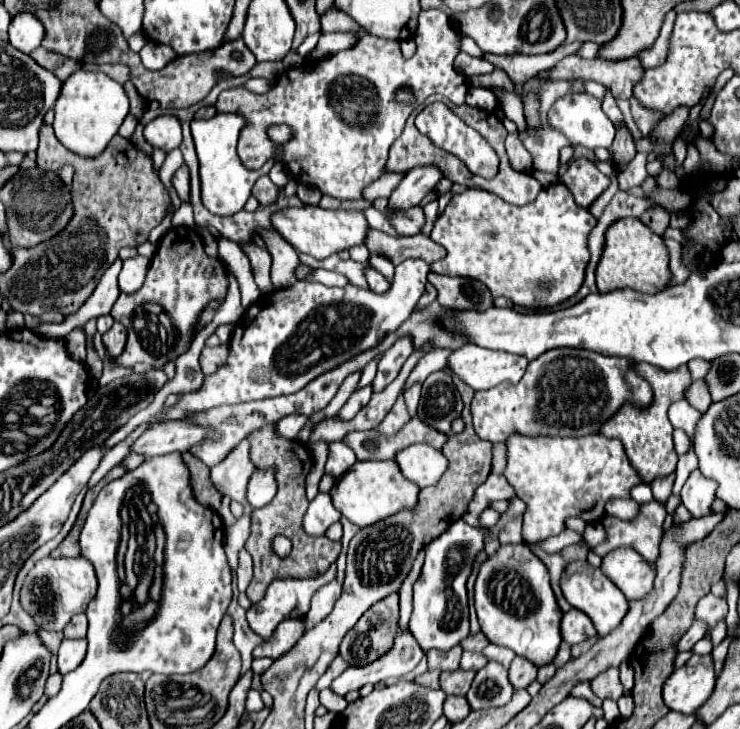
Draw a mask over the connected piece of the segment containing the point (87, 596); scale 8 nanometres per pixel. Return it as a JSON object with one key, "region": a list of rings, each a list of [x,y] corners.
{"region":[[[44,558],[30,570],[20,600],[22,606],[34,616],[40,630],[62,630],[74,614],[86,610],[96,590],[96,572],[86,558]]]}

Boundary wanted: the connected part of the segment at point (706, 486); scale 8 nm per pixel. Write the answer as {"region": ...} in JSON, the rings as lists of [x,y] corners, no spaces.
{"region":[[[694,470],[682,488],[682,504],[696,518],[708,516],[710,504],[716,500],[716,488],[718,488],[718,484],[714,480],[706,478],[706,476],[702,476],[702,472]]]}

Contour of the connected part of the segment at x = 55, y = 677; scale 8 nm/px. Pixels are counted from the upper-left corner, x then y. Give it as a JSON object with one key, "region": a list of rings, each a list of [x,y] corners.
{"region":[[[58,672],[58,674],[50,674],[50,678],[48,678],[48,682],[46,682],[46,690],[44,690],[44,694],[50,698],[50,696],[56,696],[58,694],[58,690],[60,690],[60,686],[62,686],[62,674]]]}

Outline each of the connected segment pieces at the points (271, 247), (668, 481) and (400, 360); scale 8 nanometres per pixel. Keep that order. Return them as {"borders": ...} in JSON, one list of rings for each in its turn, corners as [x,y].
{"borders":[[[[266,230],[262,232],[262,240],[268,246],[268,252],[272,256],[272,284],[274,288],[284,288],[294,282],[294,266],[300,264],[296,250],[276,232]]],[[[674,474],[666,476],[666,478],[658,478],[654,480],[650,486],[652,486],[652,494],[654,494],[654,500],[660,502],[660,504],[666,504],[670,494],[672,494],[672,484],[674,484]]],[[[400,338],[378,362],[378,372],[372,382],[372,392],[382,392],[400,372],[406,358],[412,354],[412,340]]]]}

